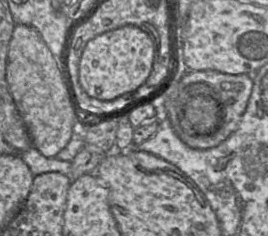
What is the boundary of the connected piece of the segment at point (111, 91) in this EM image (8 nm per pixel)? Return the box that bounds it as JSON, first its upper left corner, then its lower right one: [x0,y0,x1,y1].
[79,25,154,101]

